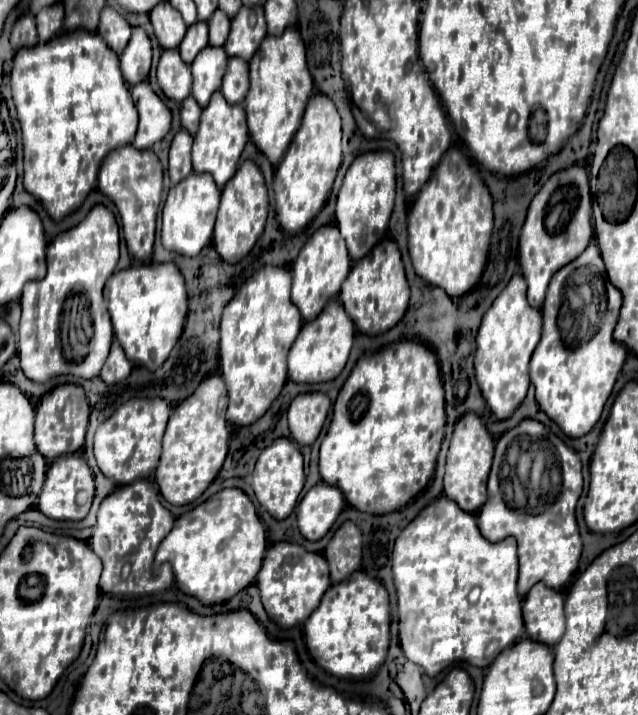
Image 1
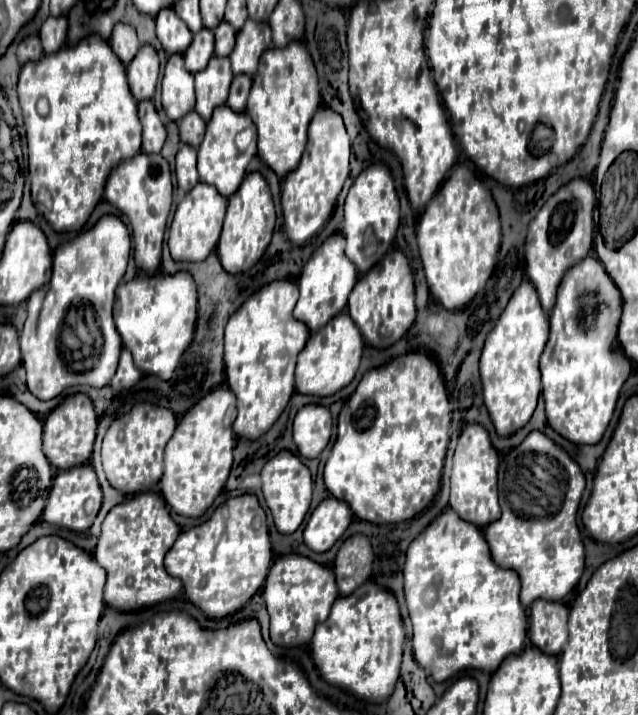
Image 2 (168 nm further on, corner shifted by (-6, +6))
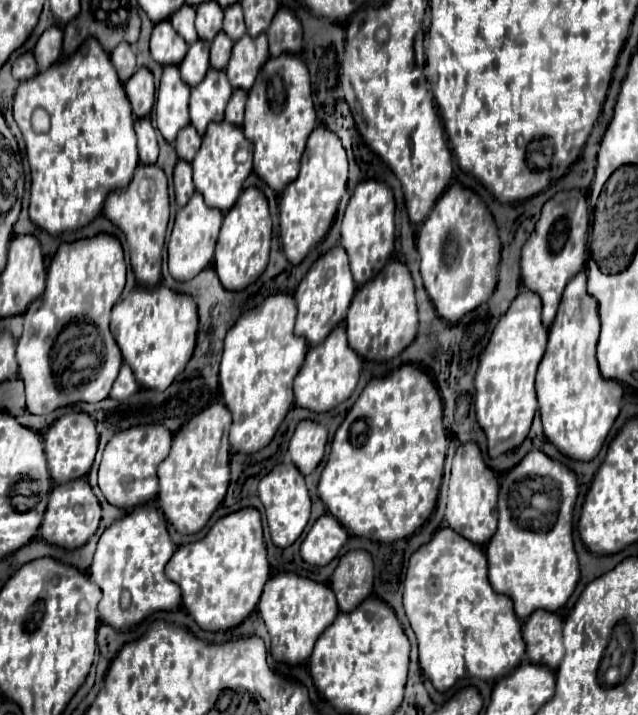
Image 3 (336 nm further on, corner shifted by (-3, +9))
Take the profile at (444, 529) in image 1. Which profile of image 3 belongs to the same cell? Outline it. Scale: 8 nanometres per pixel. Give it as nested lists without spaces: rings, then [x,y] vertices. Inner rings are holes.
[[[443,527],[433,533],[431,541],[421,545],[409,559],[403,583],[403,607],[419,643],[419,665],[437,691],[447,691],[463,675],[485,681],[497,681],[513,671],[525,657],[521,621],[513,611],[509,595],[497,593],[487,579],[487,557],[483,547],[467,543],[463,535]]]

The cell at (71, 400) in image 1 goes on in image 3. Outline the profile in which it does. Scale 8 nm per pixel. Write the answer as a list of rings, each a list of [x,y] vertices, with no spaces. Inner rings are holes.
[[[71,411],[61,415],[45,433],[43,433],[43,443],[45,443],[45,455],[47,455],[47,465],[53,481],[65,483],[71,479],[79,479],[89,473],[91,463],[97,453],[97,443],[99,435],[95,431],[95,421],[83,413],[83,411]]]

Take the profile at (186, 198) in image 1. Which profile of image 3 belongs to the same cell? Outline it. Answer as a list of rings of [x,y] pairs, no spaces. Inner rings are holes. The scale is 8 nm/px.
[[[195,193],[189,199],[189,203],[177,211],[173,233],[171,233],[171,239],[169,239],[169,245],[167,245],[169,273],[171,273],[173,279],[187,281],[187,279],[195,277],[201,269],[211,265],[221,223],[223,223],[223,213],[219,209],[207,207],[205,201],[203,201],[203,195],[199,195],[199,193]]]

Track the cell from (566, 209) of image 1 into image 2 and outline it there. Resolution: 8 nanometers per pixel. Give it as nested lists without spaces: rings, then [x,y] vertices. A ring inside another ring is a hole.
[[[574,178],[548,198],[538,216],[528,226],[526,236],[526,276],[536,286],[544,312],[556,304],[556,290],[564,274],[592,252],[594,244],[594,190],[590,182]]]

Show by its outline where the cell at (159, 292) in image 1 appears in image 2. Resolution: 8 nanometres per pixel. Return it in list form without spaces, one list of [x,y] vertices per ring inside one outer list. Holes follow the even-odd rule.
[[[188,272],[174,276],[138,276],[128,284],[120,284],[116,290],[114,324],[122,338],[122,344],[132,352],[136,368],[144,374],[154,374],[160,380],[170,380],[184,350],[192,344],[196,328],[196,284]]]

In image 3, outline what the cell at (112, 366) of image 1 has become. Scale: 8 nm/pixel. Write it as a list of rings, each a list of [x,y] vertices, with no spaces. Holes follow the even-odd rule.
[[[123,363],[113,387],[111,387],[111,397],[113,399],[127,399],[129,395],[133,395],[139,389],[139,383],[135,383],[135,375],[131,371],[131,367],[127,367],[127,363]]]

